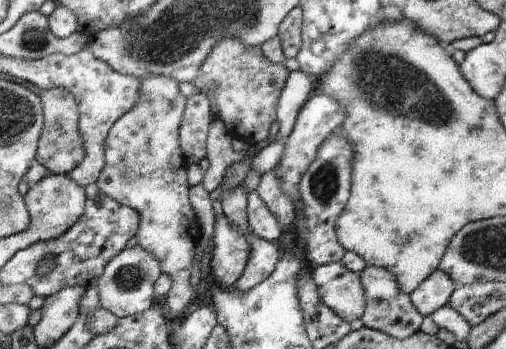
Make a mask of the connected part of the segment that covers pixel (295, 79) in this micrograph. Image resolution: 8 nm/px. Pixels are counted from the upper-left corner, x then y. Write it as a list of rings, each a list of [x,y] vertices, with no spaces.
[[[300,70],[289,73],[279,96],[276,120],[280,129],[276,140],[285,140],[294,130],[294,125],[303,104],[317,91],[312,79]]]

